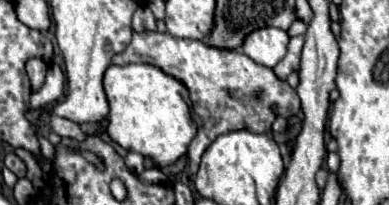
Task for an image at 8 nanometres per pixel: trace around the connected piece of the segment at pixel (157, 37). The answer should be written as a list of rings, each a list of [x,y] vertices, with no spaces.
[[[132,31],[130,45],[122,53],[114,55],[112,63],[158,65],[164,73],[170,73],[188,87],[192,101],[192,117],[200,129],[188,147],[190,173],[198,171],[198,161],[202,153],[212,145],[212,141],[218,135],[238,129],[246,129],[252,133],[266,133],[270,131],[278,115],[288,119],[300,111],[300,99],[296,91],[286,81],[278,81],[272,69],[258,65],[242,51],[218,49],[208,45],[206,41],[178,39],[172,37],[170,33],[160,31],[142,31],[142,33]]]

